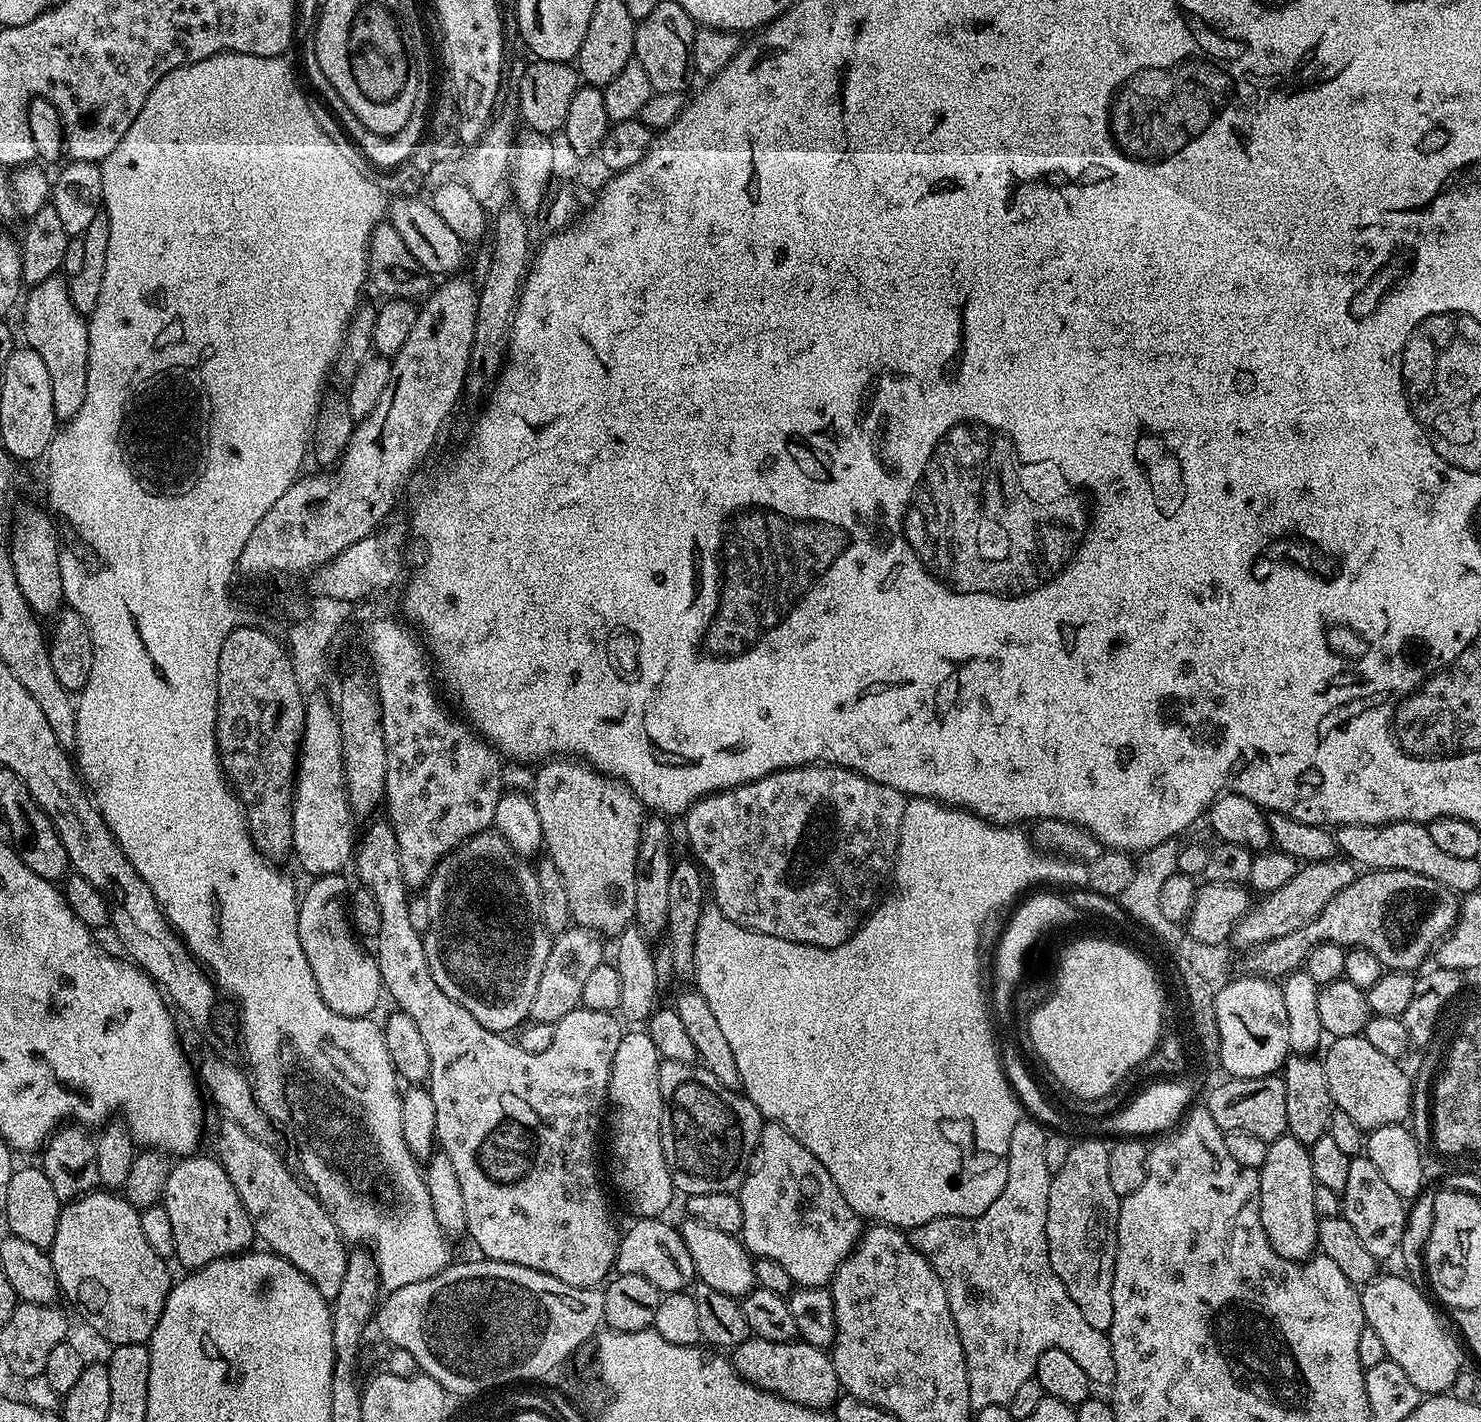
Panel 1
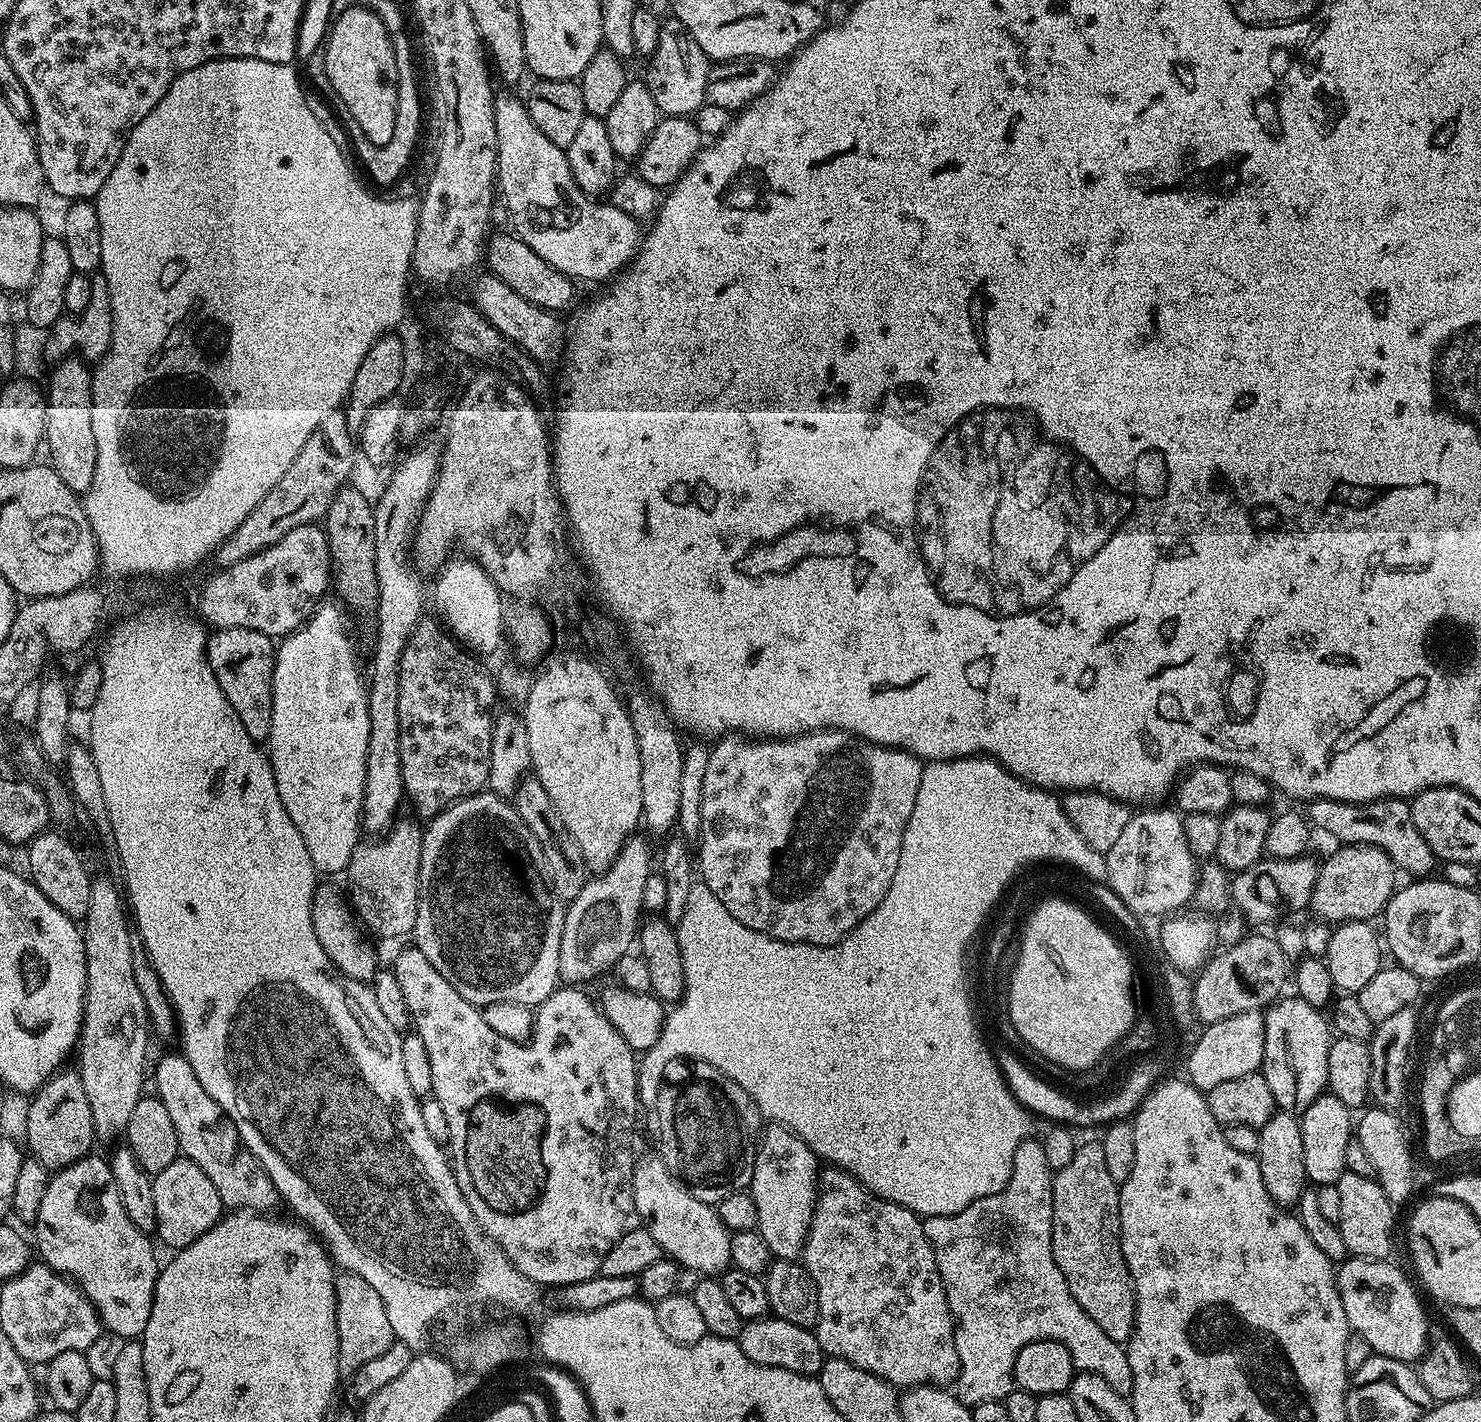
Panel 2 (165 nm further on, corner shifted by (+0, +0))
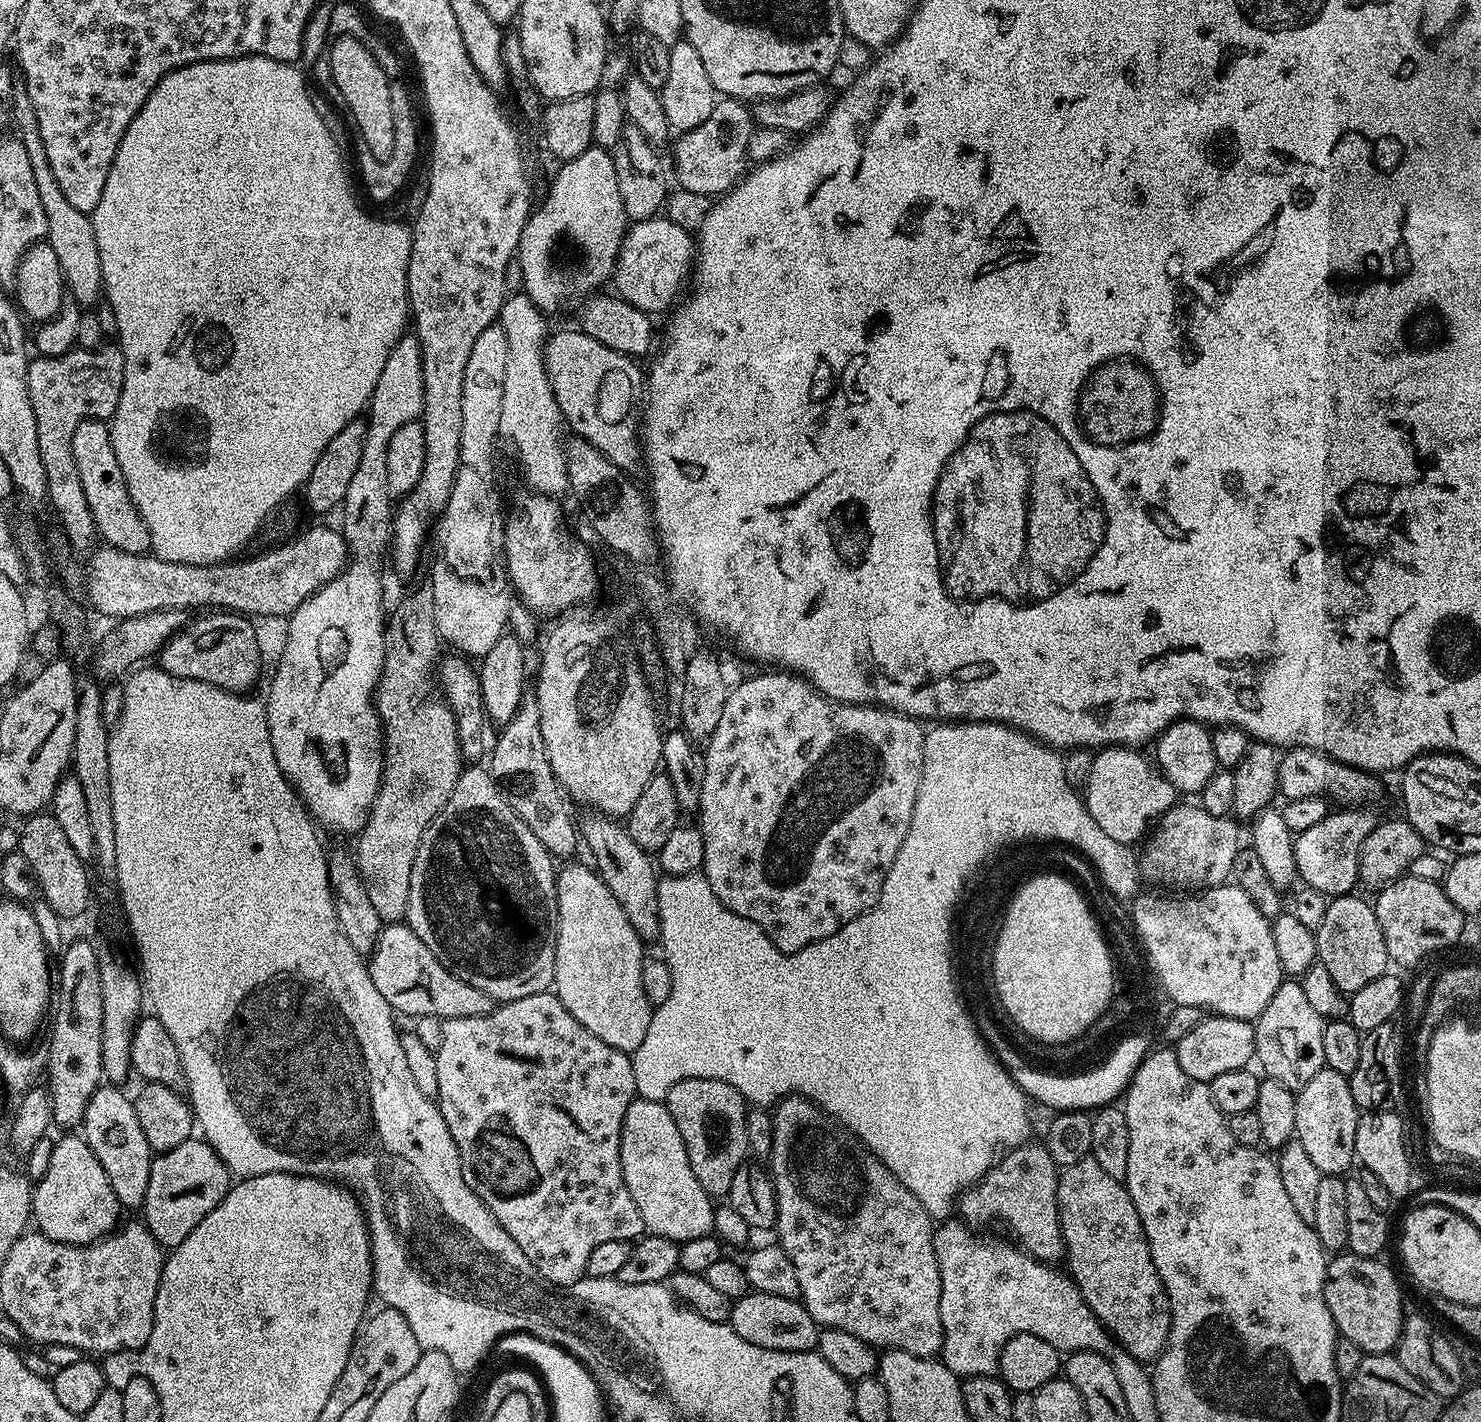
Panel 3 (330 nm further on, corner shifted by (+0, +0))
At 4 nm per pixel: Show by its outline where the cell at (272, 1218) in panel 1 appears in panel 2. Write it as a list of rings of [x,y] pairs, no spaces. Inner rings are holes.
[[[179,1052],[164,1056],[156,1064],[155,1095],[166,1106],[166,1111],[174,1125],[174,1134],[178,1134],[178,1144],[181,1155],[203,1168],[204,1173],[214,1182],[214,1190],[218,1190],[218,1198],[228,1210],[247,1210],[268,1214],[273,1211],[275,1204],[281,1203],[274,1182],[266,1174],[266,1170],[246,1150],[240,1150],[237,1156],[224,1160],[228,1156],[228,1148],[224,1140],[231,1138],[229,1129],[216,1128],[214,1124],[223,1121],[224,1115],[216,1100],[202,1088],[193,1067]]]

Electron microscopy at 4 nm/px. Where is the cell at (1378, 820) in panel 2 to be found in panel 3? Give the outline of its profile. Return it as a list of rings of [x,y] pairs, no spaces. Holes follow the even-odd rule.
[[[1289,748],[1280,757],[1278,766],[1278,792],[1285,801],[1311,796],[1323,796],[1325,800],[1336,806],[1372,806],[1375,800],[1384,796],[1384,784],[1379,775],[1364,772],[1361,768],[1351,768],[1324,752],[1316,752],[1313,748]]]

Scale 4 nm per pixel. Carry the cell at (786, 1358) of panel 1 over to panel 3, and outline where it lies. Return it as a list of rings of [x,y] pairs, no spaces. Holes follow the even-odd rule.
[[[753,1291],[733,1303],[730,1323],[738,1338],[746,1338],[746,1342],[754,1342],[754,1346],[779,1352],[811,1352],[819,1345],[822,1331],[799,1299],[778,1298],[778,1294]]]

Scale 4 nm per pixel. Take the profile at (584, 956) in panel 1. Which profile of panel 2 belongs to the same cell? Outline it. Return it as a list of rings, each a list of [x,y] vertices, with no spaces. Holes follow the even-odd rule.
[[[645,835],[629,836],[614,863],[602,873],[593,875],[596,877],[589,877],[578,897],[567,903],[559,951],[561,981],[572,986],[586,984],[598,972],[611,969],[633,949],[643,913],[643,887],[654,868],[654,856],[652,860],[648,843]]]

